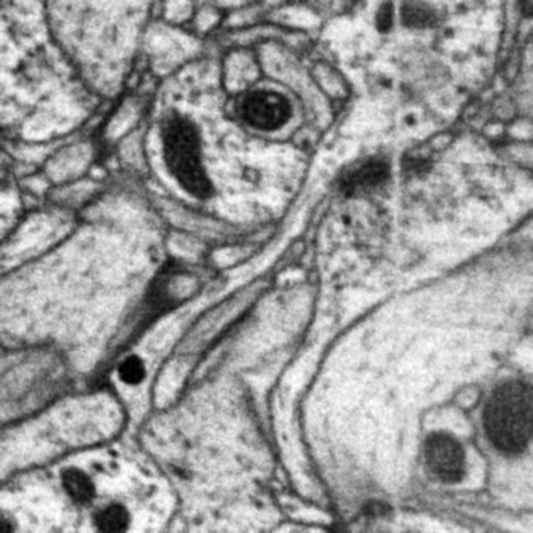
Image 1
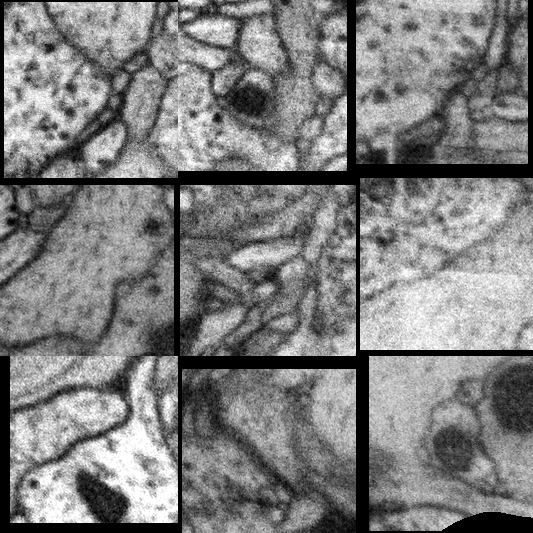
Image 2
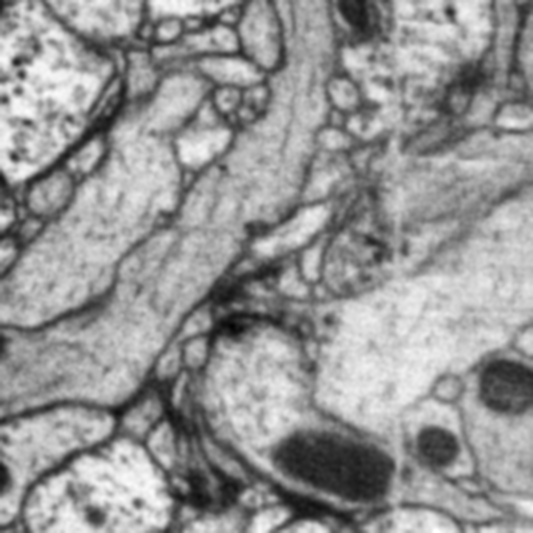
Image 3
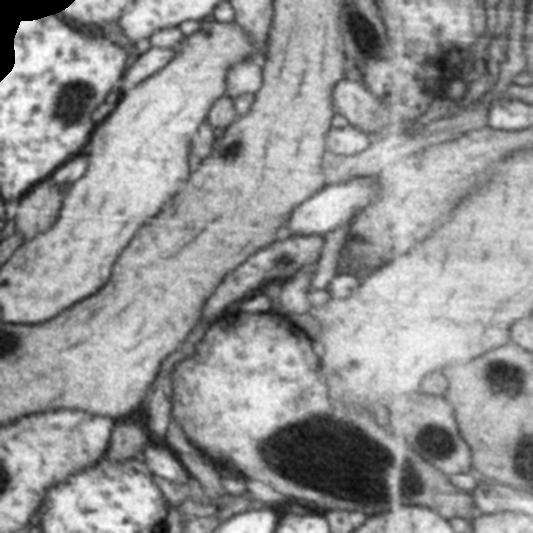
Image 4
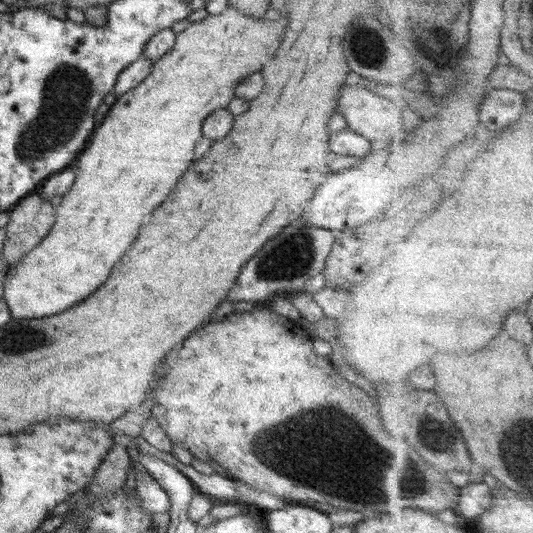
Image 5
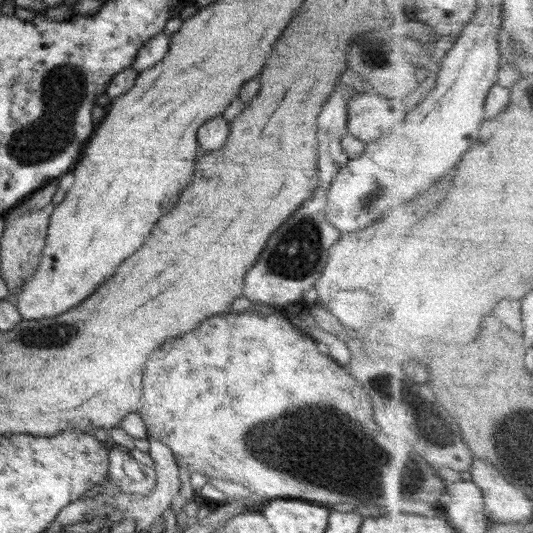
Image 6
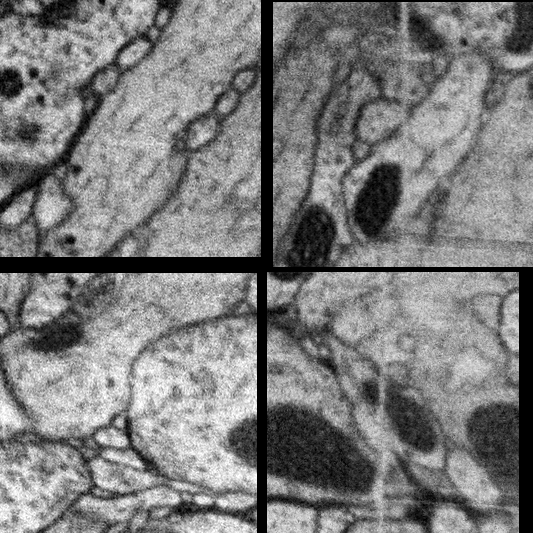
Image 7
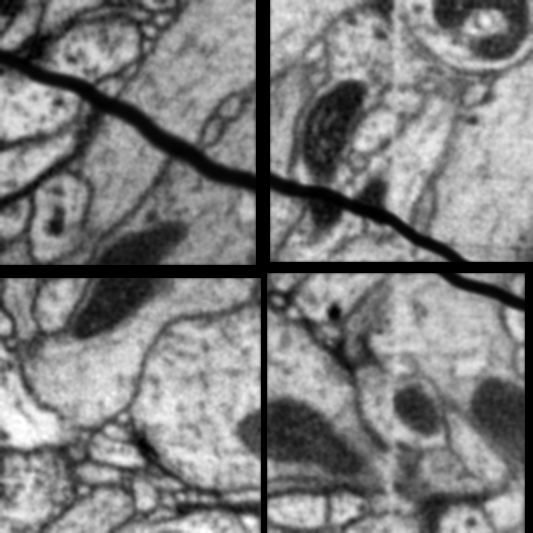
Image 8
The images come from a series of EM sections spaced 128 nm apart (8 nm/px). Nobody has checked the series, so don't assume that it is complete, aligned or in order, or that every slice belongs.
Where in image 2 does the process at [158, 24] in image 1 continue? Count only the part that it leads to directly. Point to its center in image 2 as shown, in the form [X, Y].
[173, 57]

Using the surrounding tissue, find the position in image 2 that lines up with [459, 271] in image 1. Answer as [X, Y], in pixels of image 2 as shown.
[463, 265]

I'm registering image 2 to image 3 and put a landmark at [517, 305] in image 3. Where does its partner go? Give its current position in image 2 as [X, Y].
[521, 299]

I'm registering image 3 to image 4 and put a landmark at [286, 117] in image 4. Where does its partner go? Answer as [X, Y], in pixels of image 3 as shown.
[286, 117]

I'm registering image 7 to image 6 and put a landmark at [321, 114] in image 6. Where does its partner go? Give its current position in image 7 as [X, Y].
[327, 115]

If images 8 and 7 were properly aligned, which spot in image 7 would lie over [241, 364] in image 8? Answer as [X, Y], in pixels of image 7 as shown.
[232, 370]

